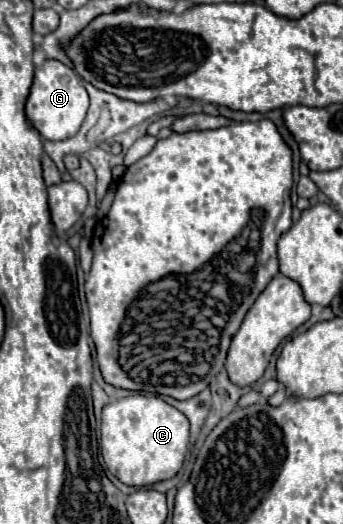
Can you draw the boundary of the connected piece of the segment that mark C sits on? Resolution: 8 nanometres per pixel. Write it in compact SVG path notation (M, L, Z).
M132 395L102 409L100 451L110 473L124 485L150 487L172 479L188 451L188 419L156 395Z

